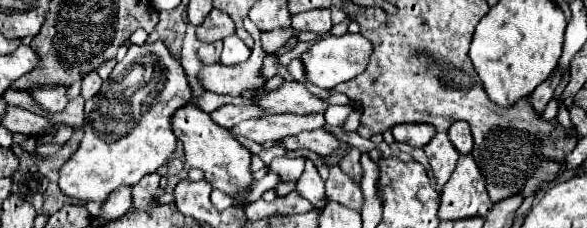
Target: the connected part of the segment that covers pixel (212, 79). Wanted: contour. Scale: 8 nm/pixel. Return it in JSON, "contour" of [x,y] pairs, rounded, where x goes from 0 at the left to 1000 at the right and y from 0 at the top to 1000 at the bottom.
{"contour":[[[422,70],[416,79],[416,123],[428,149],[434,184],[424,263],[417,263],[414,281],[400,281],[400,289],[383,289],[373,272],[346,289],[336,325],[346,395],[366,404],[366,412],[407,421],[414,395],[448,377],[451,351],[441,333],[441,307],[445,307],[448,254],[451,254],[451,228],[443,189],[445,136]]]}

